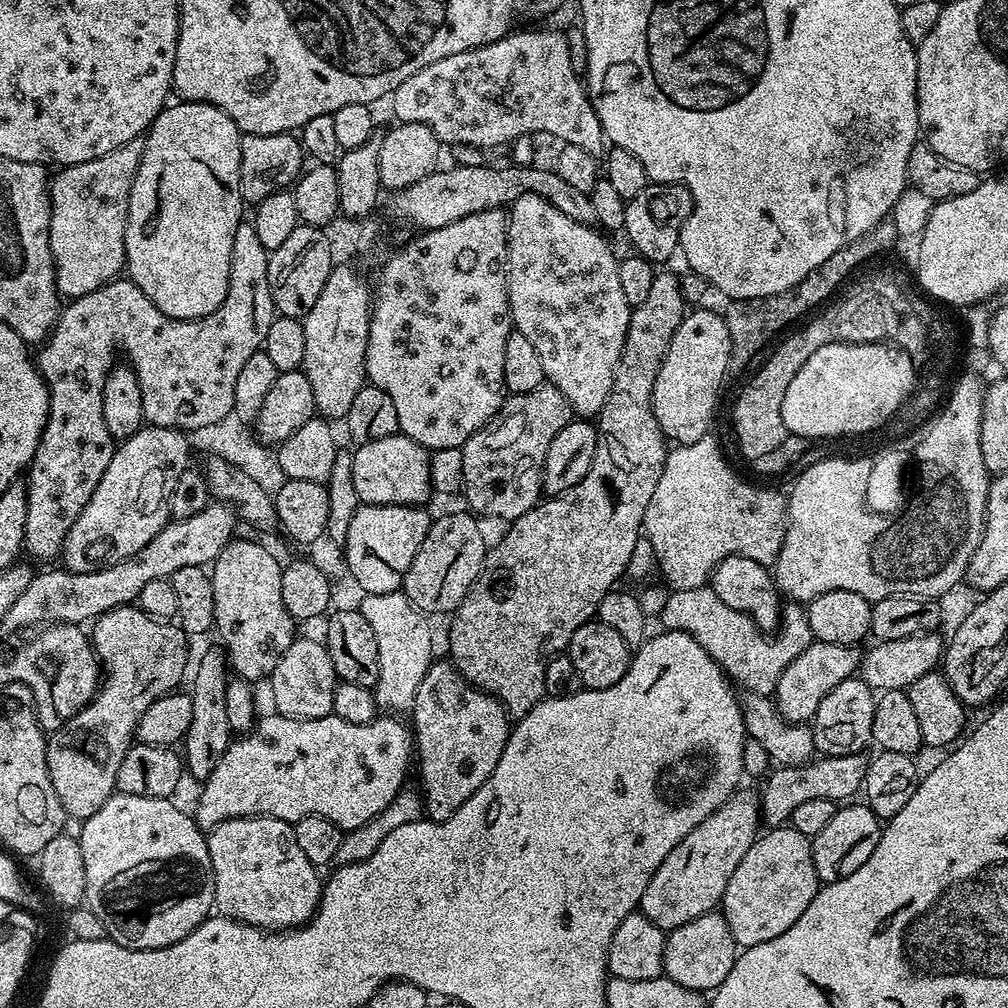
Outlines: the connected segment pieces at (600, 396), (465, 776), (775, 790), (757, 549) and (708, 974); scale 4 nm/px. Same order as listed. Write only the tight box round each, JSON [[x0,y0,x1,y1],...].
[[506,196,632,418],[410,659,510,820],[759,751,869,826],[643,434,788,590],[664,910,738,994]]

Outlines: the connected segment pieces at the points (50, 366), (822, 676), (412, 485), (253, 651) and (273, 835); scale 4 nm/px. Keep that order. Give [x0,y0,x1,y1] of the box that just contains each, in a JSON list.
[[24,222,277,560],[774,639,862,724],[352,434,433,504],[210,538,298,682],[207,816,322,932]]

